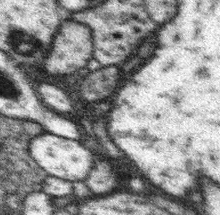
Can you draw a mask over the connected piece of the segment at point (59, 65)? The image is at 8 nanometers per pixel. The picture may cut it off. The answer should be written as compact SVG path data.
M64 19L39 66L51 76L74 74L93 58L93 33L80 22Z

